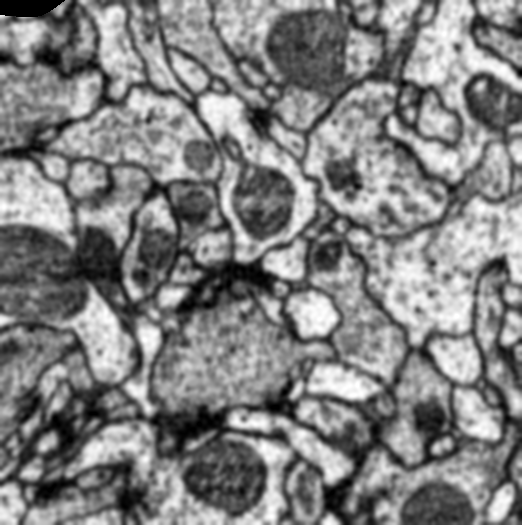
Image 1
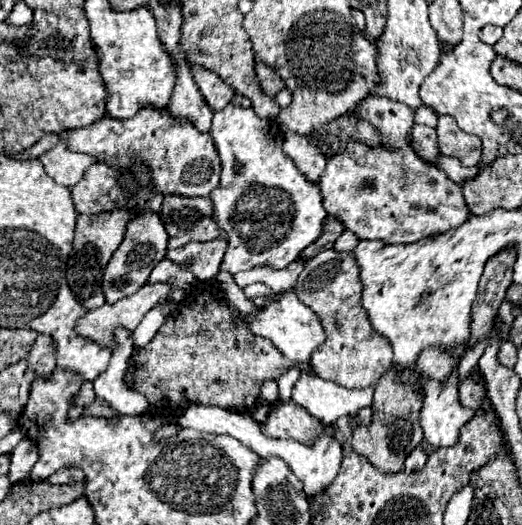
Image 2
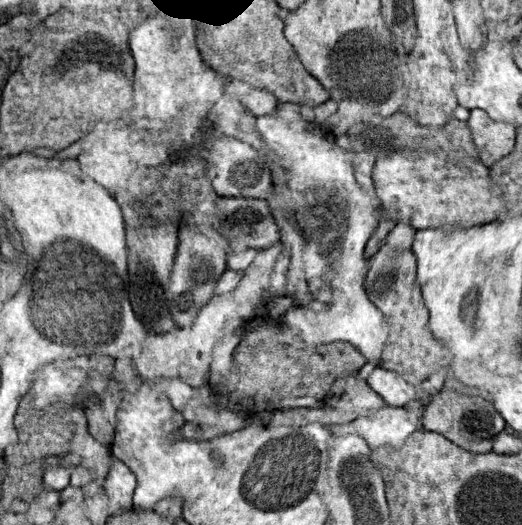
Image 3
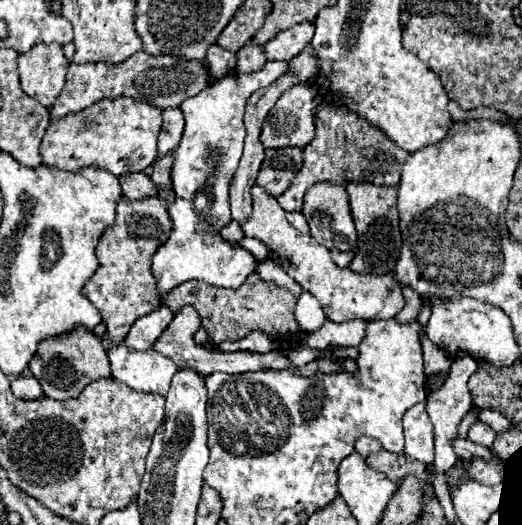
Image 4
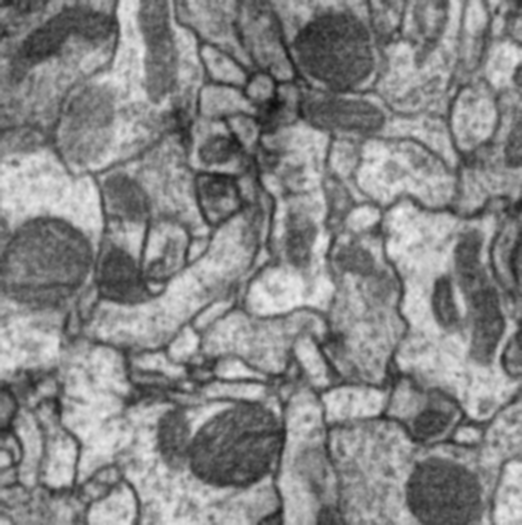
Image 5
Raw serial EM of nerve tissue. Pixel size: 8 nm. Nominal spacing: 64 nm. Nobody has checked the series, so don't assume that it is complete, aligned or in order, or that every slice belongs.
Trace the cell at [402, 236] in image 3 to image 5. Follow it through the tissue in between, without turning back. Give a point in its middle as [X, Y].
[361, 220]

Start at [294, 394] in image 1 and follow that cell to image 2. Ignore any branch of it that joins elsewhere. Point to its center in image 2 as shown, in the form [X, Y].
[286, 385]

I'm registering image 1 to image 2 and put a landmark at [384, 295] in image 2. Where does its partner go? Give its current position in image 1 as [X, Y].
[385, 285]

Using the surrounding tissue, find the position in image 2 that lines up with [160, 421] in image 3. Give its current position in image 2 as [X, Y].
[72, 394]

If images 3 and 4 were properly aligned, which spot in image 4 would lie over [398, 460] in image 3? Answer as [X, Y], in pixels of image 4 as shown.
[136, 412]

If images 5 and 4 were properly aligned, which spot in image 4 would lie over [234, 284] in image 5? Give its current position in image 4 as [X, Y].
[261, 255]

